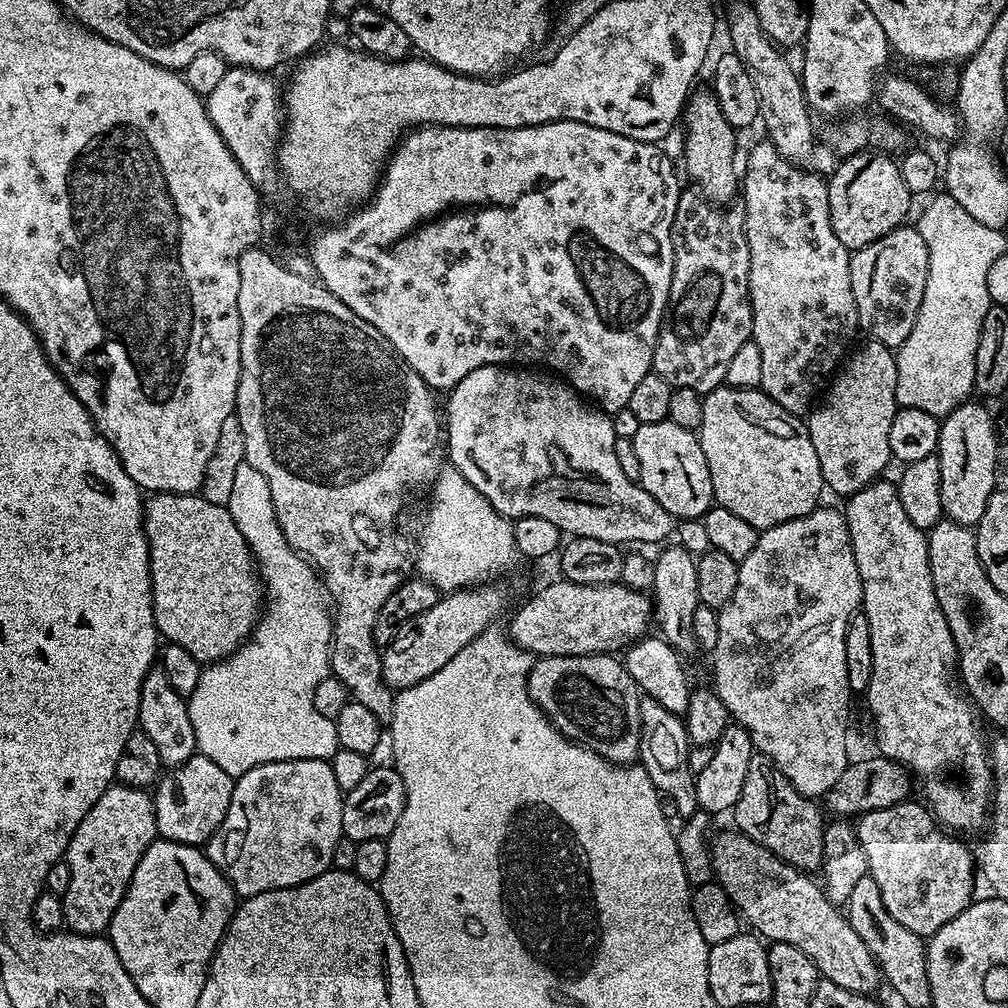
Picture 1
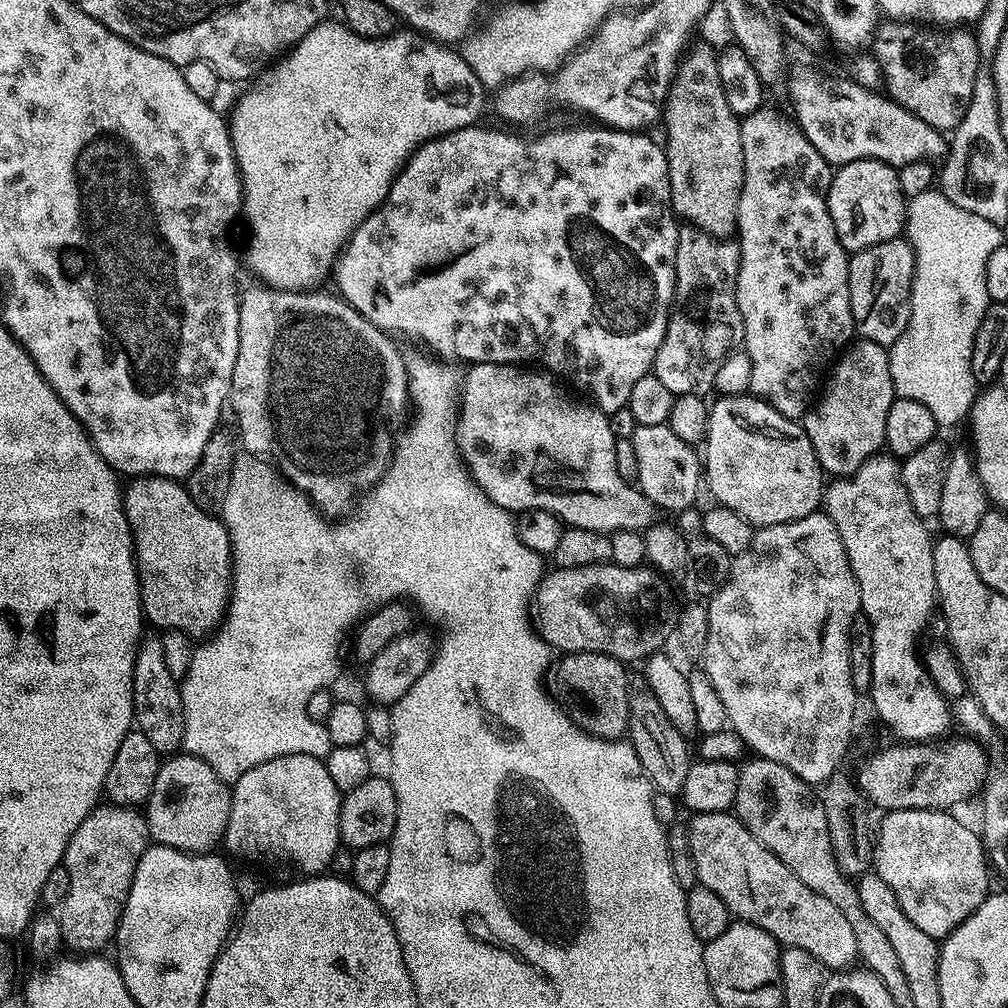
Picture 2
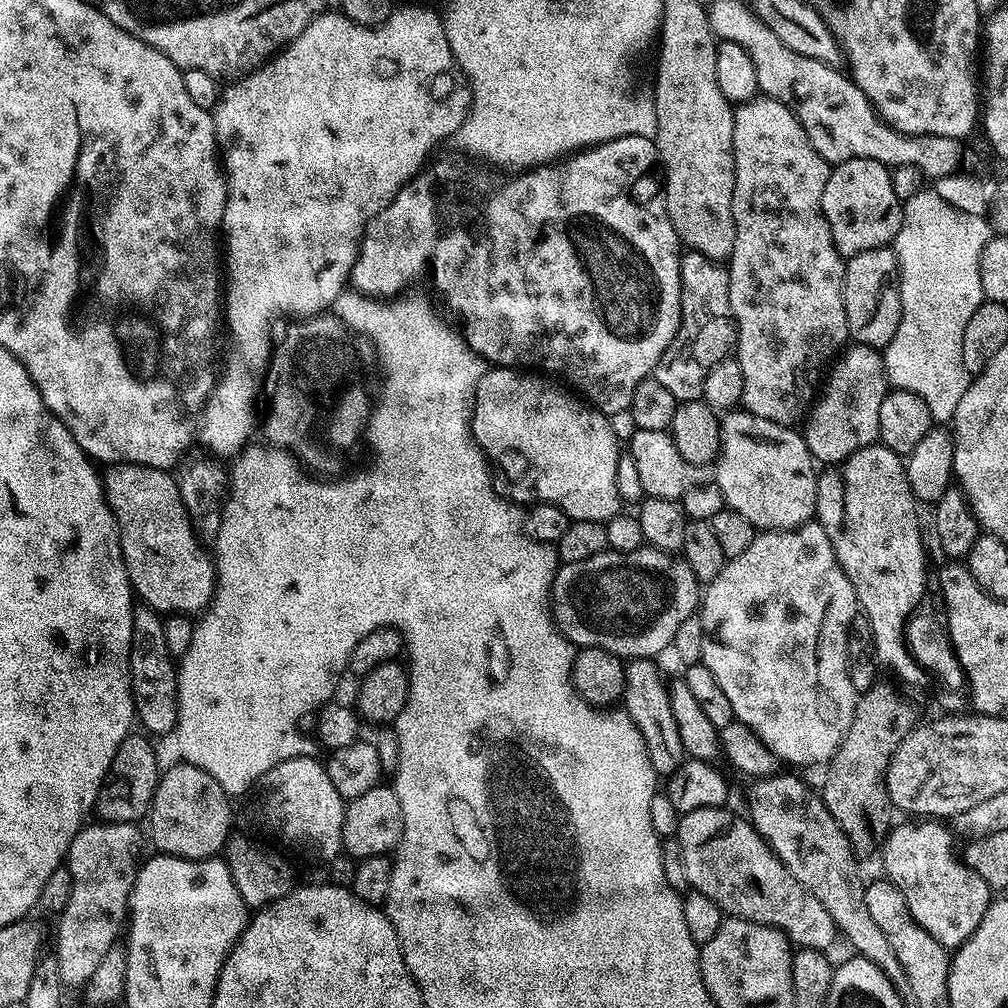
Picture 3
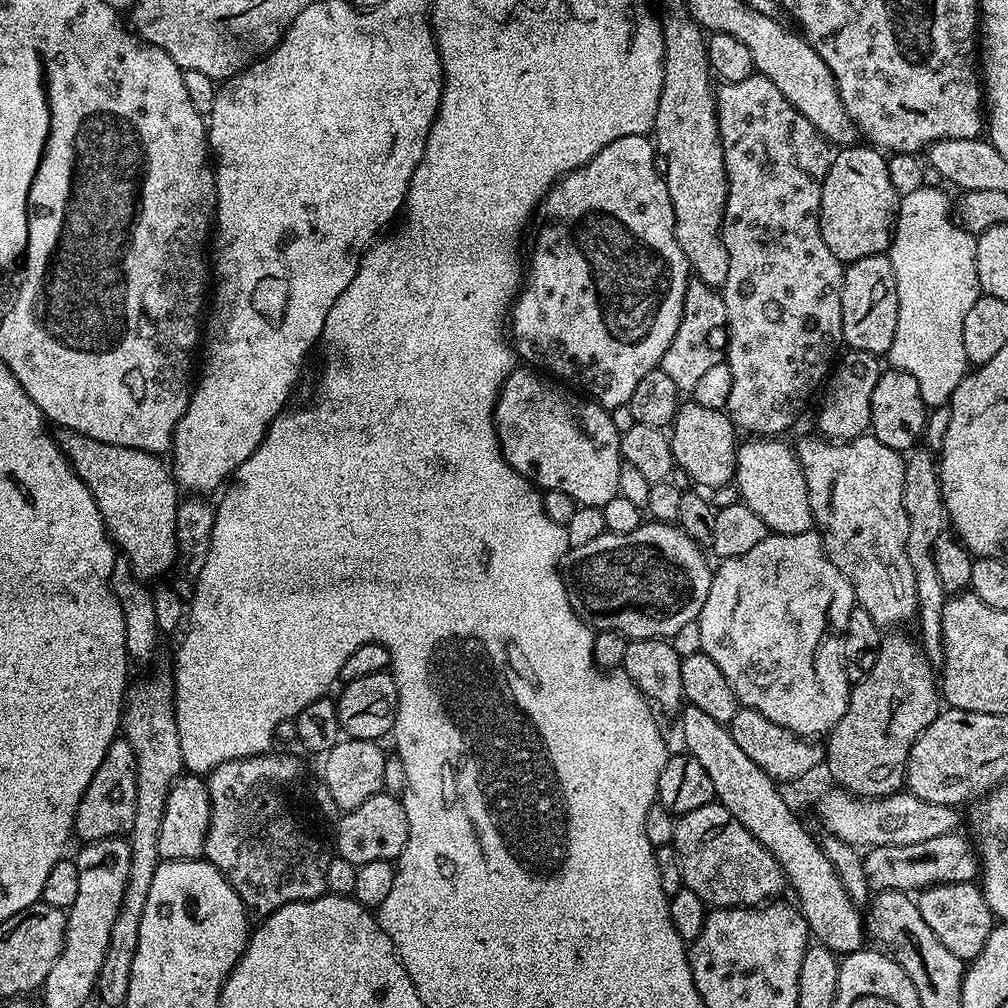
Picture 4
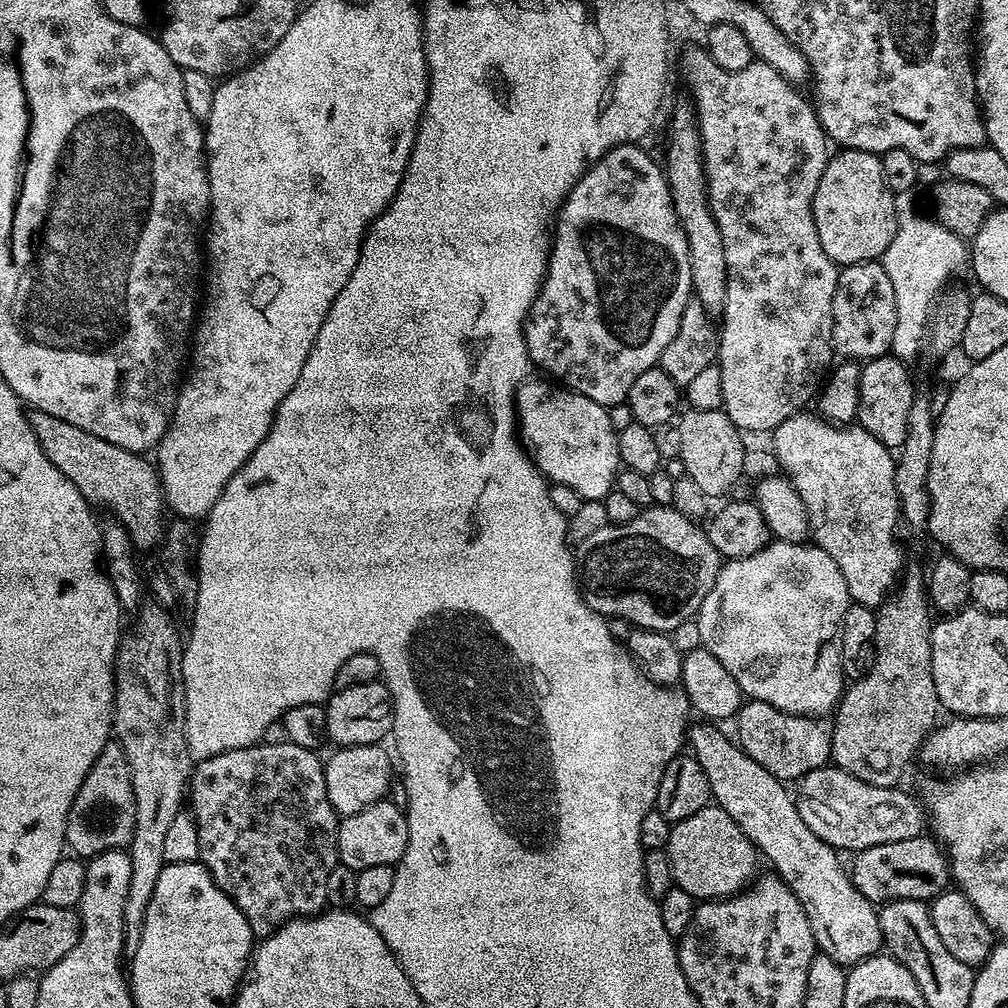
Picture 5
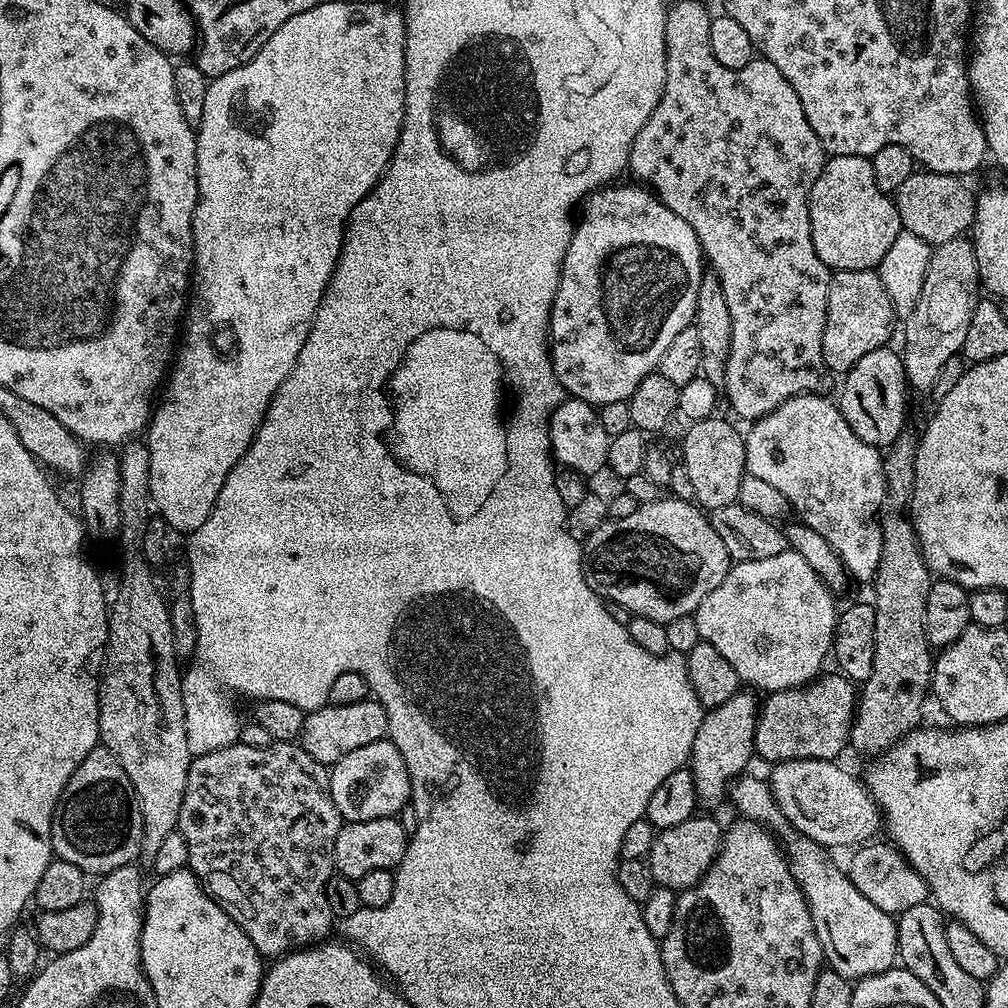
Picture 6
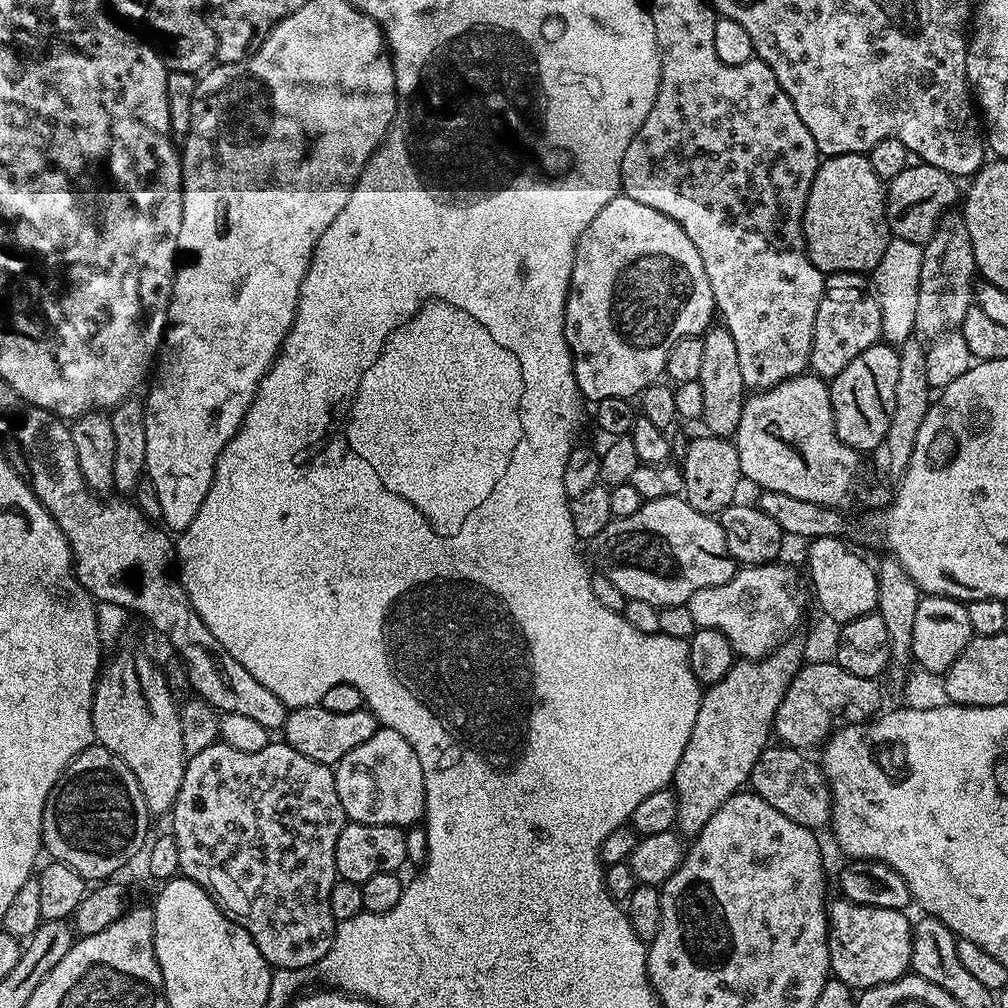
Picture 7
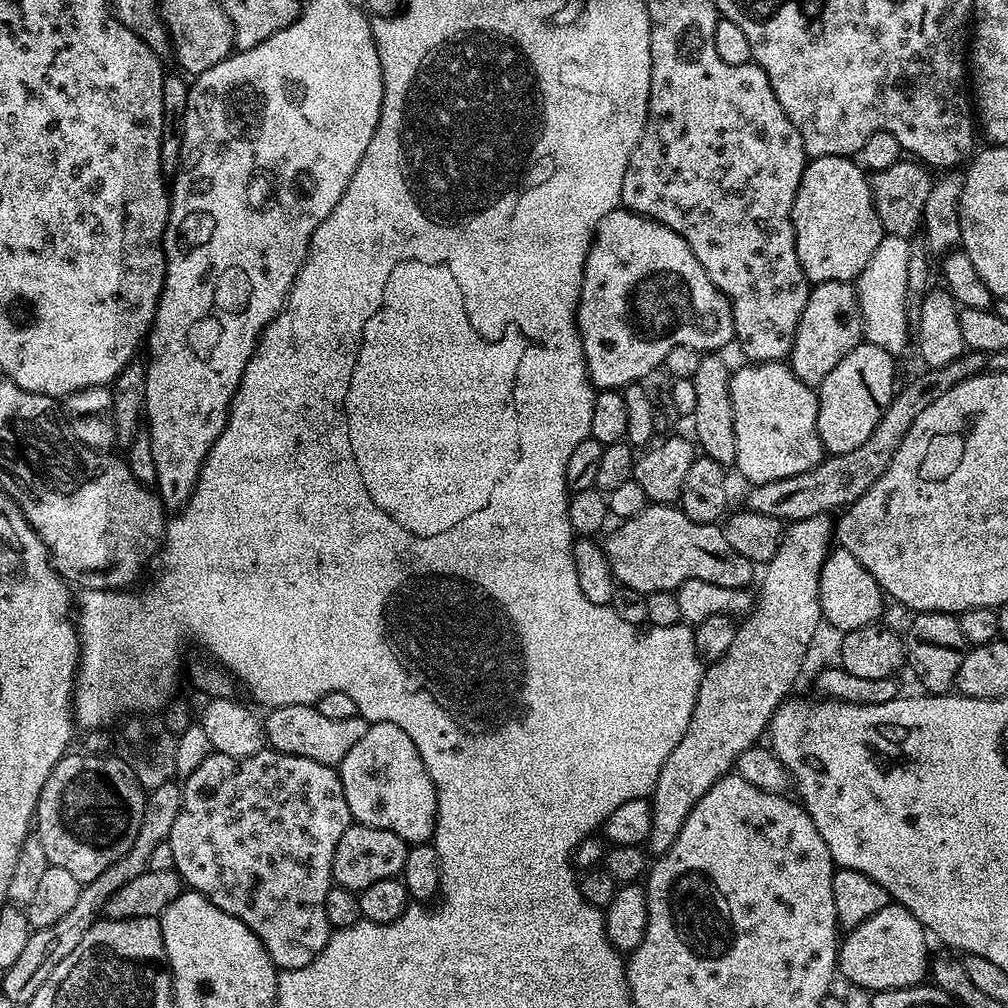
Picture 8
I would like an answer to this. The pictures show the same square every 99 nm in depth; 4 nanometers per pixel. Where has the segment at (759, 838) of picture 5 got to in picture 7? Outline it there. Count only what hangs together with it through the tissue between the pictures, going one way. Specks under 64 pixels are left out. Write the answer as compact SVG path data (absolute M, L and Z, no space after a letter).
M843 898L833 899L828 905L828 949L831 975L841 980L847 988L863 990L900 980L912 967L913 921L904 917L898 908L875 908L865 904L851 904Z

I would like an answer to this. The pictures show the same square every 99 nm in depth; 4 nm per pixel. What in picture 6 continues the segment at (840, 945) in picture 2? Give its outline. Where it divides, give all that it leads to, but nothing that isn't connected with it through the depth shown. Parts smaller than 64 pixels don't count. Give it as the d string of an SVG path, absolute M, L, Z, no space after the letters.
M697 814L678 826L659 829L655 833L656 841L652 849L646 855L646 863L653 881L659 887L673 888L677 894L685 888L695 888L696 883L710 870L710 866L716 861L720 853L720 841L722 839L722 824L711 820L708 816Z

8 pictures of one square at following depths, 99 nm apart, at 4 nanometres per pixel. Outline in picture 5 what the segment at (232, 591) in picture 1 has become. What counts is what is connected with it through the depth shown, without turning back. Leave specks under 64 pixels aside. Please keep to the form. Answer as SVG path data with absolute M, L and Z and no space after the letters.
M33 411L30 419L42 454L78 486L89 504L111 509L129 532L133 549L155 549L166 531L165 521L160 521L160 511L165 511L166 501L155 463L141 453L122 450L122 446L114 446L114 442L94 438L94 434L86 434L86 430L70 426L70 422L62 422L62 418L54 418L54 414Z

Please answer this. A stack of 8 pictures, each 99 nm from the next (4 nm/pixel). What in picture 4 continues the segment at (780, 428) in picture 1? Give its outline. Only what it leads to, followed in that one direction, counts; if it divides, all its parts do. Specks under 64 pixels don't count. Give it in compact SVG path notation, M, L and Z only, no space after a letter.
M748 438L736 450L736 473L734 485L739 492L739 499L773 533L781 536L793 536L809 531L814 521L810 510L810 498L804 470L790 443L783 444L780 438Z

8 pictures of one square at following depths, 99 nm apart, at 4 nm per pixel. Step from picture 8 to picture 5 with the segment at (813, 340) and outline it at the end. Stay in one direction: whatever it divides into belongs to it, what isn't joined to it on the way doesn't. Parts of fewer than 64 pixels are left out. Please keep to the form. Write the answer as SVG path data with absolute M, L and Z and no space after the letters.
M867 260L865 264L850 264L839 269L838 286L834 290L832 307L832 347L845 361L867 362L875 356L889 355L894 326L898 322L894 285L890 283L883 263Z

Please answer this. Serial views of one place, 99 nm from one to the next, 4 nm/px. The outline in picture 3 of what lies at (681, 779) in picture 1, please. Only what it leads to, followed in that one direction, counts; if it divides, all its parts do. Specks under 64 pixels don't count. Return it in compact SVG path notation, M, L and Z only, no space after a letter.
M632 658L625 663L622 708L638 726L646 742L648 757L654 770L661 777L667 778L684 763L686 753L682 746L682 738L678 734L678 722L674 718L670 684L667 679L664 681L656 663L652 658Z

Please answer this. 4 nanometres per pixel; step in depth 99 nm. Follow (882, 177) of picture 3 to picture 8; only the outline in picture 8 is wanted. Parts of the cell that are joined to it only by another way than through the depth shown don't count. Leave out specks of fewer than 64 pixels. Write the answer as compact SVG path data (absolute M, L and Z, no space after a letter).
M818 156L805 163L802 182L798 182L798 194L792 203L792 221L798 262L813 285L855 281L866 270L866 262L870 262L874 250L878 250L878 242L886 234L872 201L869 177L855 159L847 156Z

